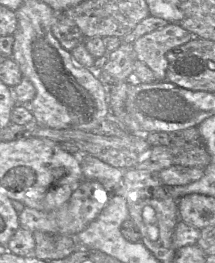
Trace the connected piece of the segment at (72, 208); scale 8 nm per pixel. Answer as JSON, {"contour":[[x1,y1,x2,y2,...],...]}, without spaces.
{"contour":[[83,179,79,186,73,191,70,199,59,209,51,211,40,211,26,207,18,214,21,228,32,233,41,231,48,234,60,234,73,237,84,230,103,210,108,203,110,193,101,183,94,180]]}

